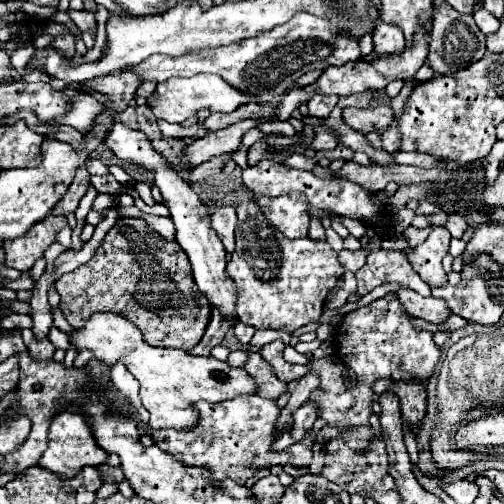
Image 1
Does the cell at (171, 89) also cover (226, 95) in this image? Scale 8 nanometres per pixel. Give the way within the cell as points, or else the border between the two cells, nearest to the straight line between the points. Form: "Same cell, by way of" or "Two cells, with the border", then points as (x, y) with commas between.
Same cell, by way of (199, 86)

